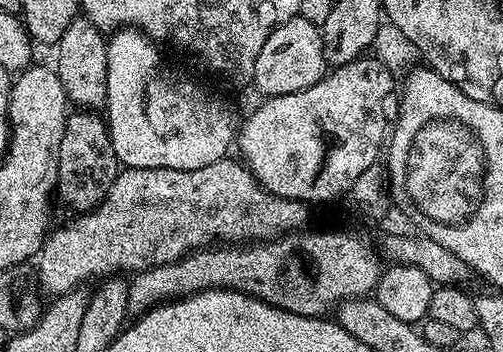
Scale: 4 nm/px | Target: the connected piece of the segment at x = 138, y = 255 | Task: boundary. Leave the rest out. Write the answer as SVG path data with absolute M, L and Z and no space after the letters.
M225 156L219 158L214 164L206 164L206 168L194 168L193 170L175 170L174 168L124 168L117 173L114 184L110 184L110 188L106 192L104 199L97 204L93 210L89 210L86 214L73 217L73 222L66 226L60 226L52 233L49 233L44 239L44 245L41 246L38 255L38 261L35 263L36 270L40 273L40 282L38 286L45 295L59 296L69 294L71 290L83 287L83 282L88 282L91 278L95 280L103 279L105 276L111 275L113 272L124 272L120 270L128 270L127 272L135 272L137 270L145 270L146 268L154 268L158 264L170 264L179 258L185 258L187 254L191 254L194 250L202 250L211 248L217 244L255 244L257 242L272 242L276 238L282 238L286 234L300 232L309 225L308 210L309 207L298 200L290 200L282 196L274 196L269 190L257 182L252 173L247 170L243 161L237 160L235 157Z

